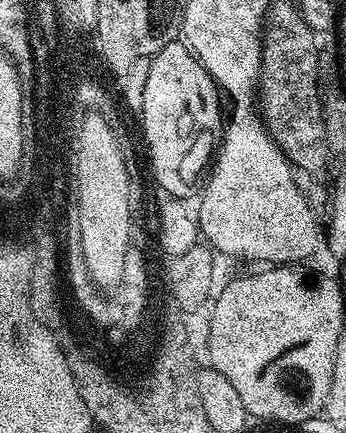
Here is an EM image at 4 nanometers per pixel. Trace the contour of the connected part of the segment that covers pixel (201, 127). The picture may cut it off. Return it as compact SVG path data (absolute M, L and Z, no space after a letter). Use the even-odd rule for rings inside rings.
M185 40L173 41L168 46L169 49L151 68L146 89L146 129L150 139L148 160L154 181L163 189L163 194L189 198L190 192L199 188L200 178L207 172L220 144L224 105L222 113L218 85Z

